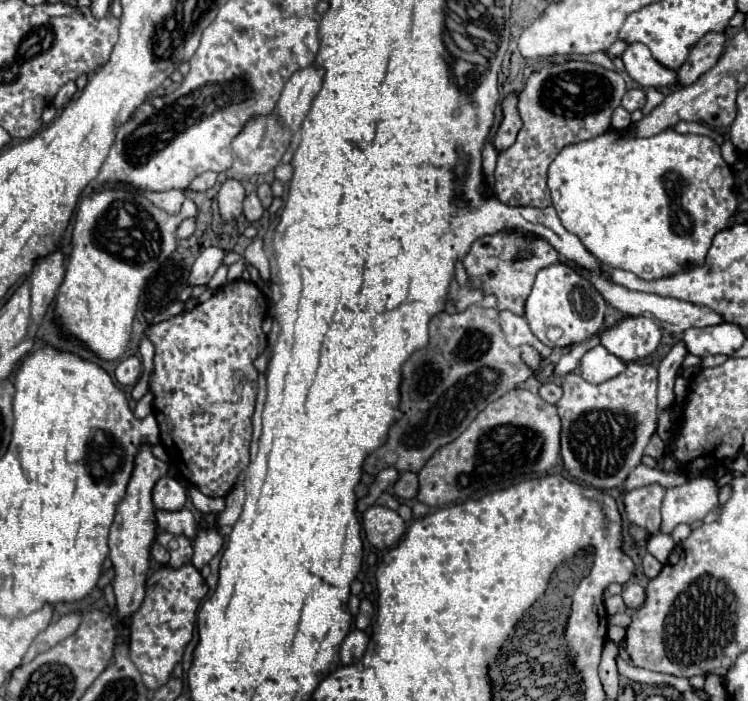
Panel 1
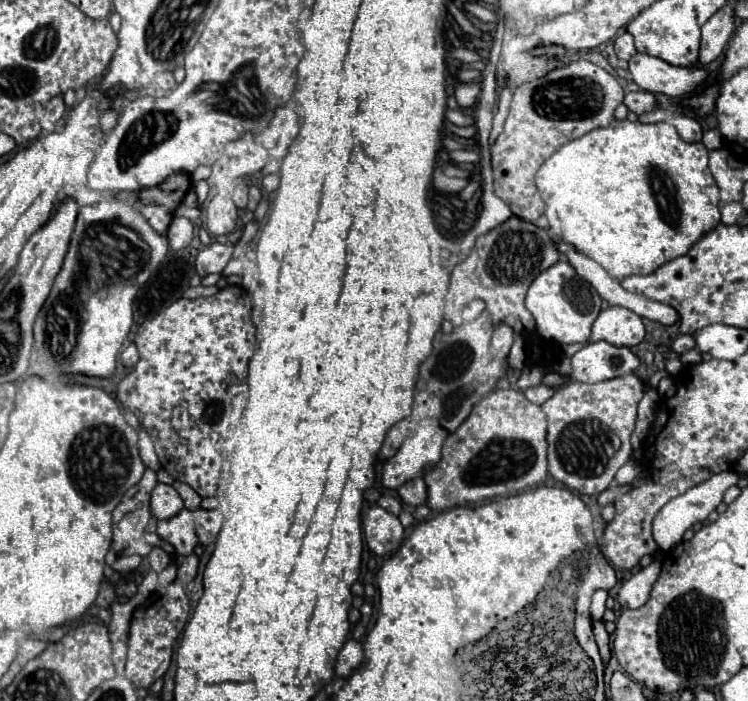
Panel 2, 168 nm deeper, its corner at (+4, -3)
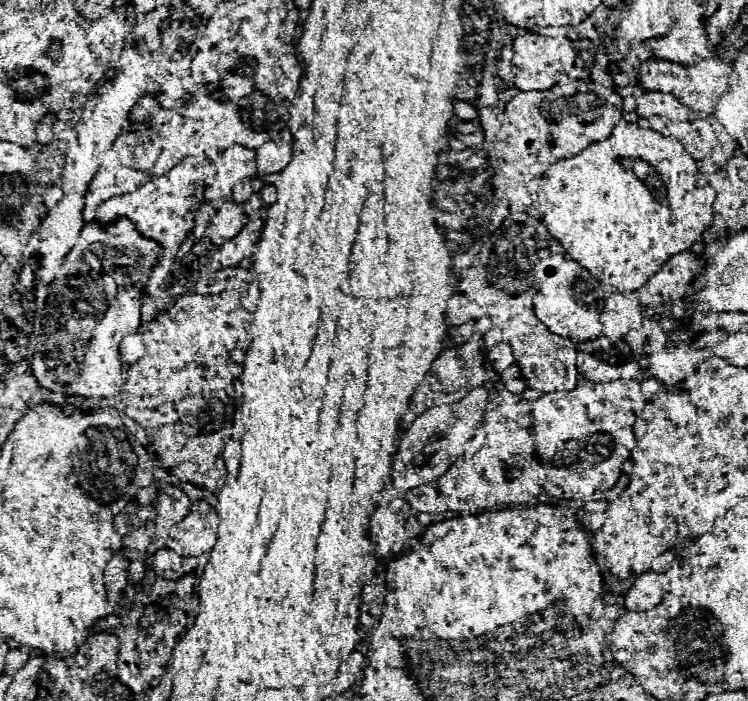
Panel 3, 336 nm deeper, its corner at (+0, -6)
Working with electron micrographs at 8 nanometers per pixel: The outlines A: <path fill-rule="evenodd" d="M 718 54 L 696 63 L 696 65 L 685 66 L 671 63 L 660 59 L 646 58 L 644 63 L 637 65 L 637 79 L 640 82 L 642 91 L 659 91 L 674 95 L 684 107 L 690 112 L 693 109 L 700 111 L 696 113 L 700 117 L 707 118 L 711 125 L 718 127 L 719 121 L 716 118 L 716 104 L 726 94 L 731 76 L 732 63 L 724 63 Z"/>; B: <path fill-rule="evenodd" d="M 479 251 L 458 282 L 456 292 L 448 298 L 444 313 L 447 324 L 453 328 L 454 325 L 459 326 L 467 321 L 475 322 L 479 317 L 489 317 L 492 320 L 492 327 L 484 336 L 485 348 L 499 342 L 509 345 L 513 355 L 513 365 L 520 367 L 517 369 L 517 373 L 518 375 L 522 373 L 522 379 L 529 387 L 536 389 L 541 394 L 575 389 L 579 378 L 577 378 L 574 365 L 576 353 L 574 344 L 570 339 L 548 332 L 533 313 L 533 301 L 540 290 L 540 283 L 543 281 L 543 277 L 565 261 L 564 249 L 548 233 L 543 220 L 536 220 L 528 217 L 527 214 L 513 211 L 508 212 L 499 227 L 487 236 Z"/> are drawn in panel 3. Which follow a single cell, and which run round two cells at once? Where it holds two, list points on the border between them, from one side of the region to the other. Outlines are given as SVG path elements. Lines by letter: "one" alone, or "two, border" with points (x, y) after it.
A: one
B: one

